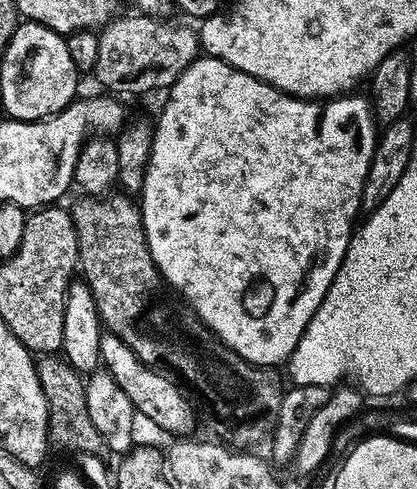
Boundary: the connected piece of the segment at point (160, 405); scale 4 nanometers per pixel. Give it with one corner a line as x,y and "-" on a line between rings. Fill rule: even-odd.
105,333
100,342
100,361
103,370
109,371
114,381
118,381
118,386
126,392
126,397
130,397
130,401
143,418
145,415
154,426
169,431
172,437
188,437
195,432
192,431
196,427
196,415
192,412
193,400
188,400
183,395
185,392
181,384
150,369
136,356
134,349
126,345
126,341
122,341
117,335

